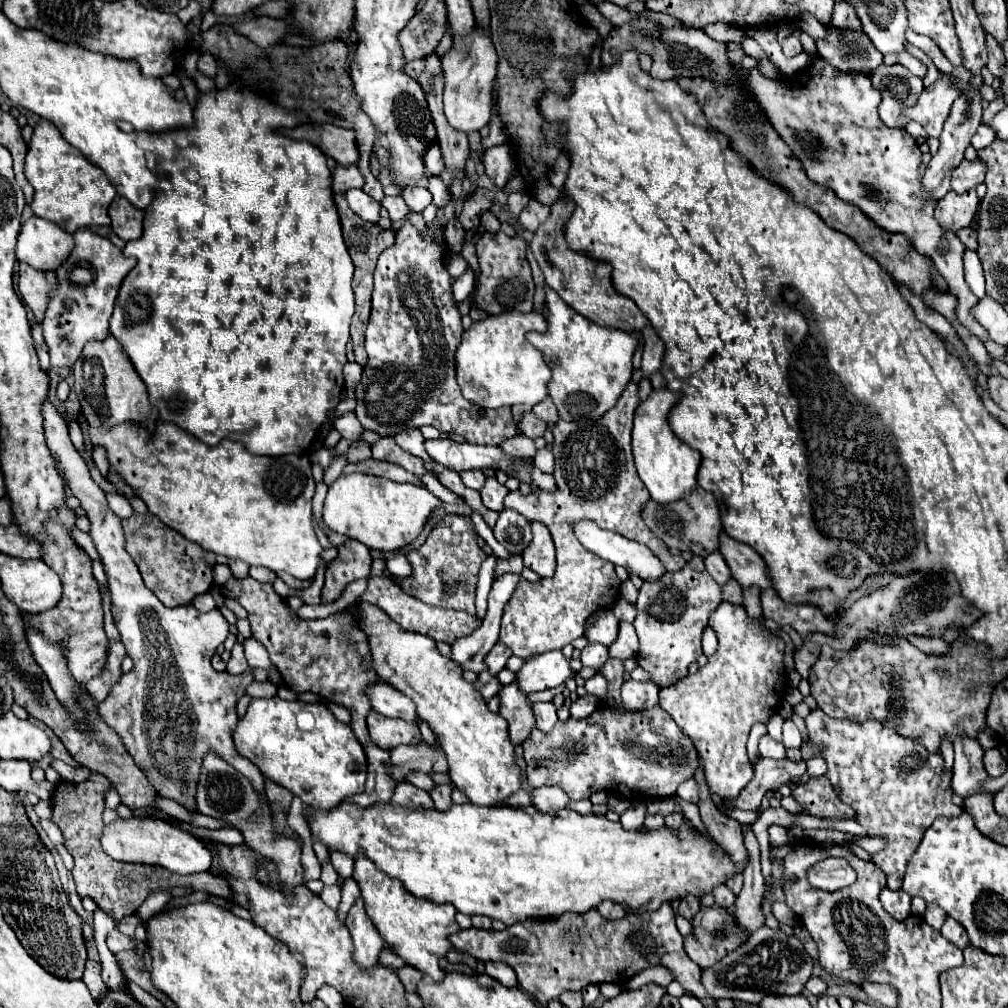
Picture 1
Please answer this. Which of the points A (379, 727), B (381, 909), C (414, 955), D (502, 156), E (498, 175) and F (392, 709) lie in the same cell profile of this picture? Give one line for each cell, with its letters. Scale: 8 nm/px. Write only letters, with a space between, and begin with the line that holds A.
A
B C
D E
F

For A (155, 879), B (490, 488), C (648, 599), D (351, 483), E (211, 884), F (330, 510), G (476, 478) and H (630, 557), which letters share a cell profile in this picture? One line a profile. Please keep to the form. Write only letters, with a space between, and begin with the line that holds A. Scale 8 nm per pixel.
A E
B
C
D F
G
H

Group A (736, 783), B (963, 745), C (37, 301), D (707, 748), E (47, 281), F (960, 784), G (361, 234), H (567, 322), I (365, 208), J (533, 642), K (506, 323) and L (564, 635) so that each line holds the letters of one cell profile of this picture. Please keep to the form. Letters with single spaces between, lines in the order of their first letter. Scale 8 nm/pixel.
A D
B F
C E
G
H
I
J L
K

